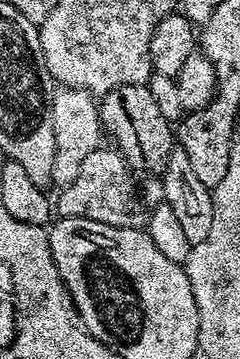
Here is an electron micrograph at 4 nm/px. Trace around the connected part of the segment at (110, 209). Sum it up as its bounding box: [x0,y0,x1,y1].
[61,147,149,229]

